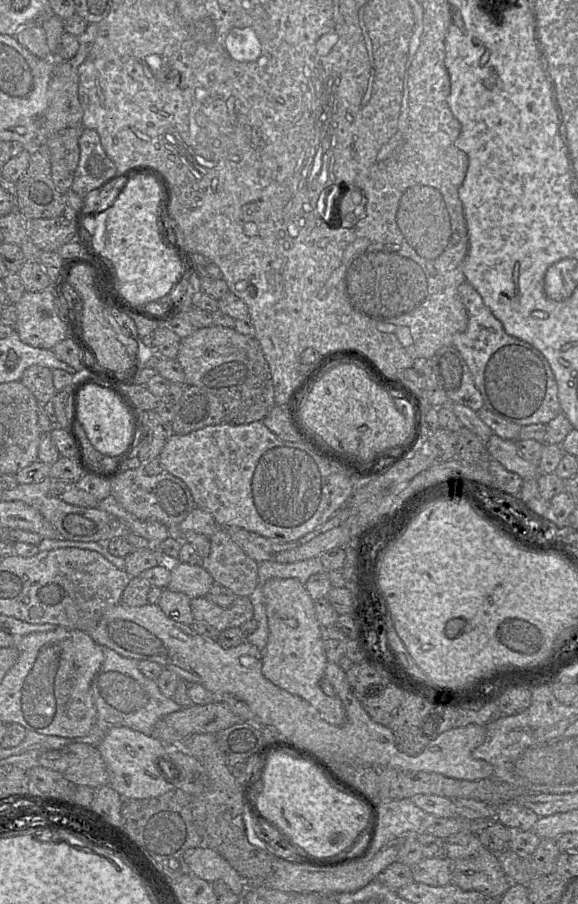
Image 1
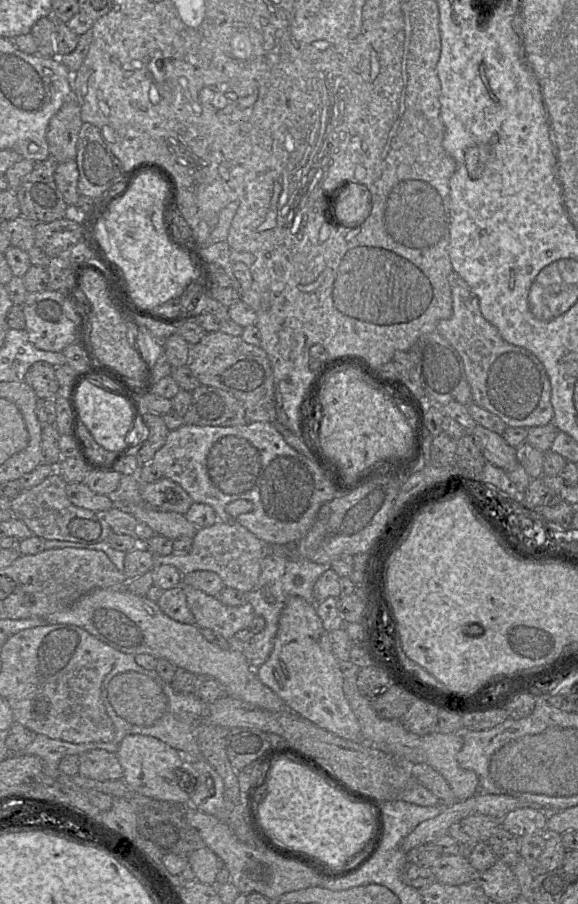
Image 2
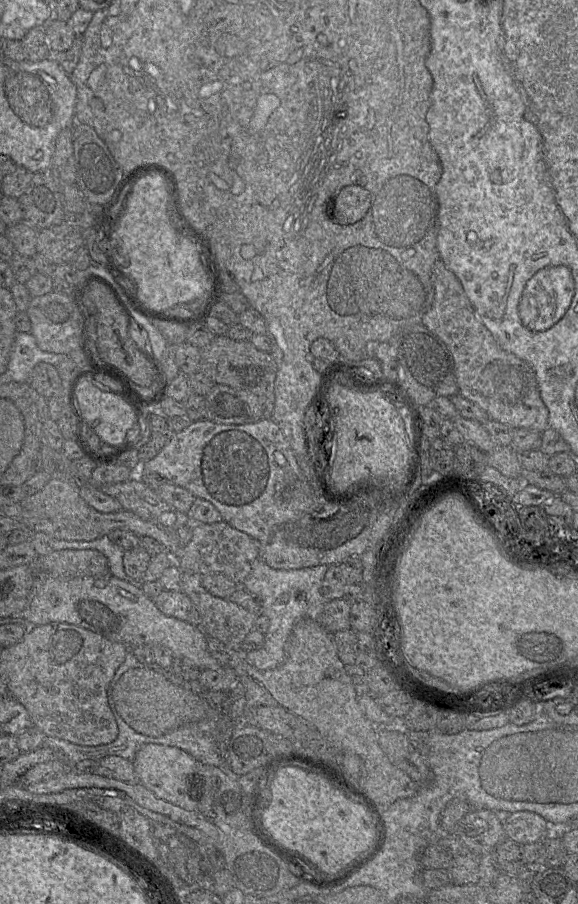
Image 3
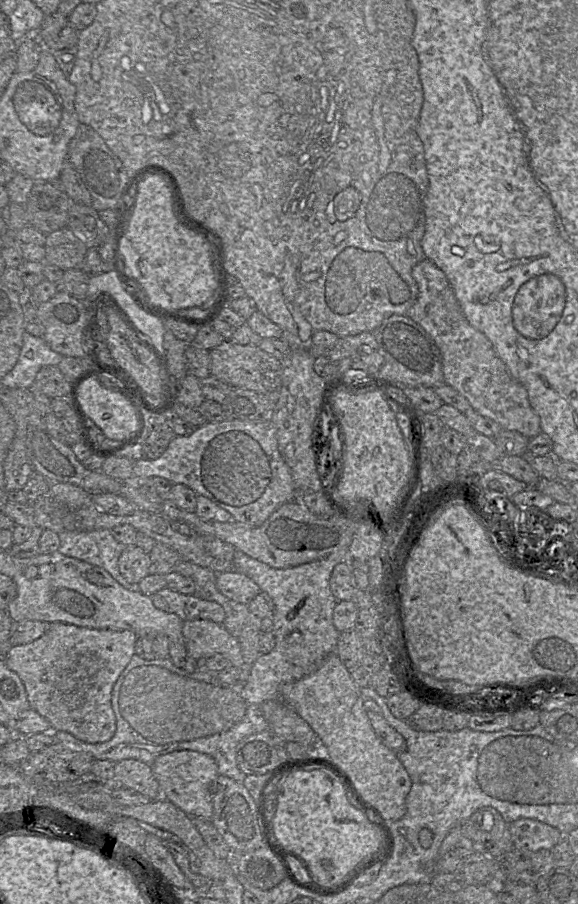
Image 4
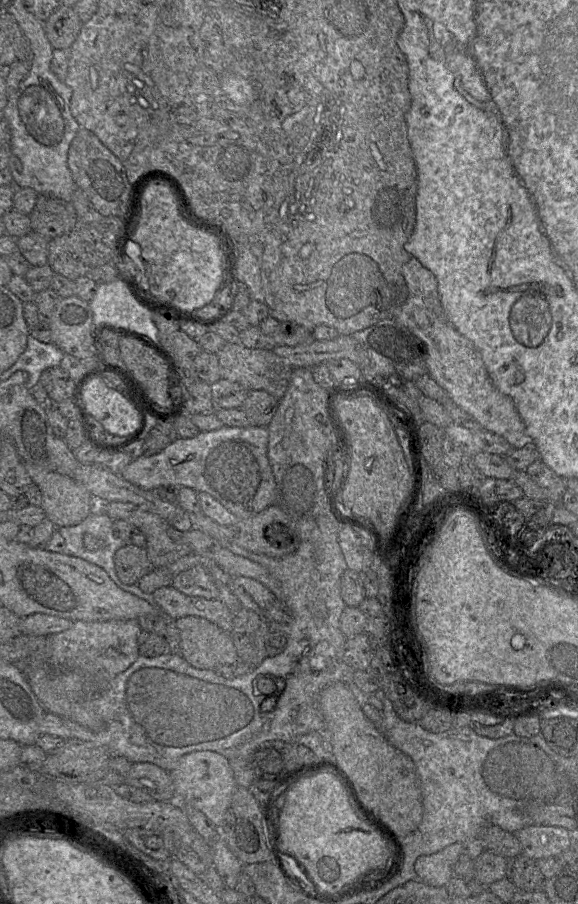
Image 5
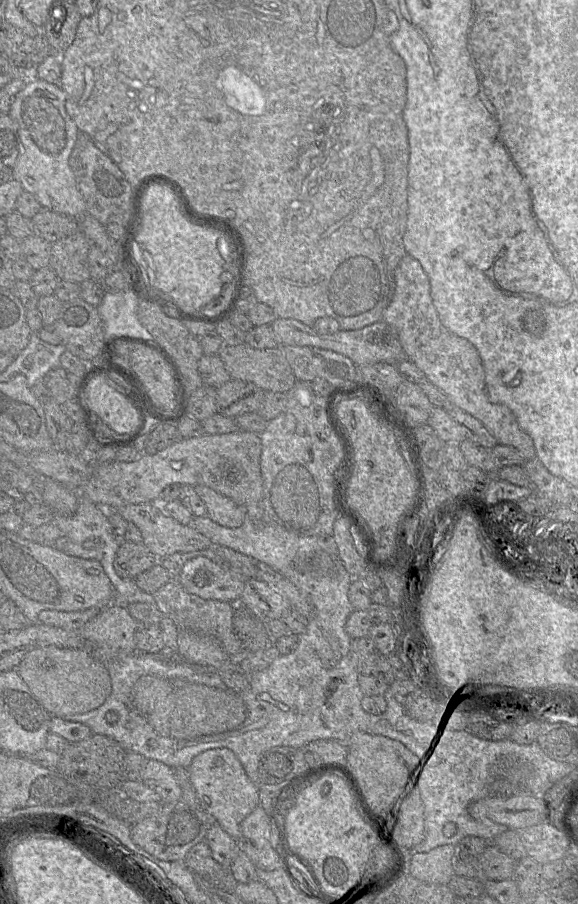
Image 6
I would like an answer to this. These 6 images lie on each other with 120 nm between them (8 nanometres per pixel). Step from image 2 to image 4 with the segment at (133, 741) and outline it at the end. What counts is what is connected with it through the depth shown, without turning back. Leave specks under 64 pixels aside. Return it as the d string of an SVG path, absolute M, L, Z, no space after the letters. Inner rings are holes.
M177 750L160 755L150 766L160 786L162 798L190 817L212 818L212 783L219 773L217 764L211 756L196 751Z

